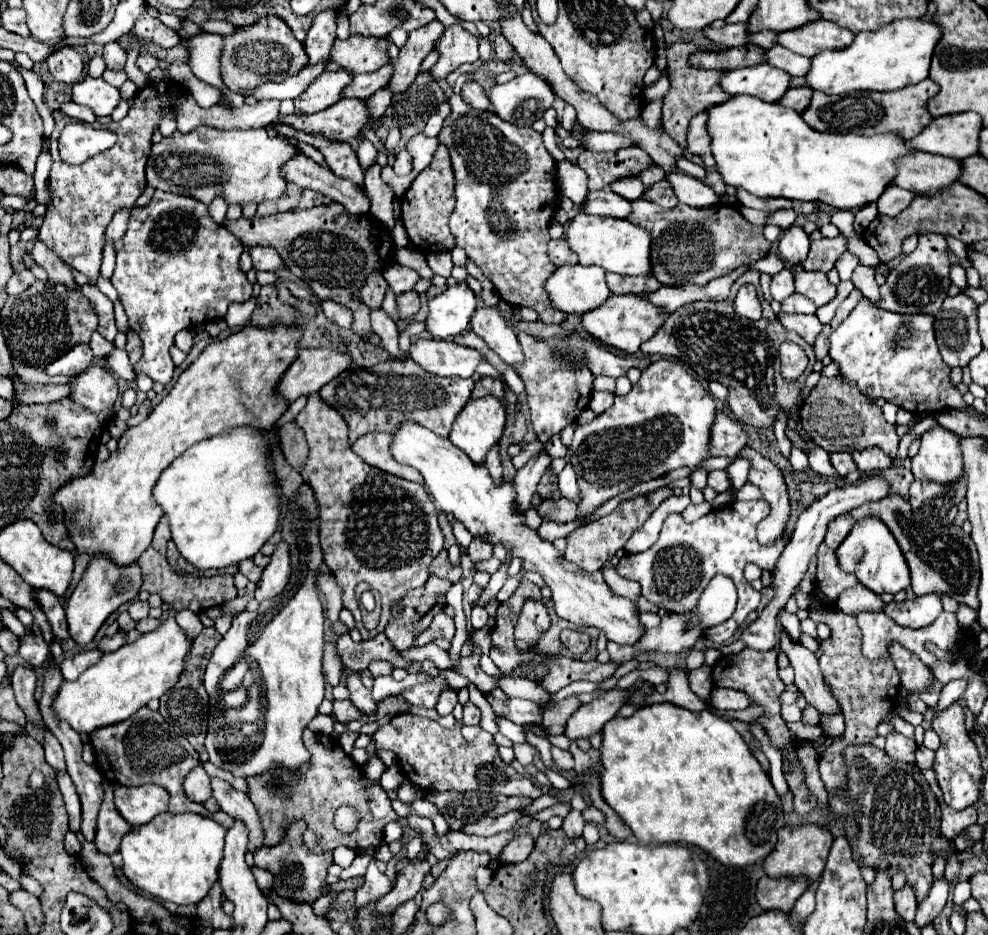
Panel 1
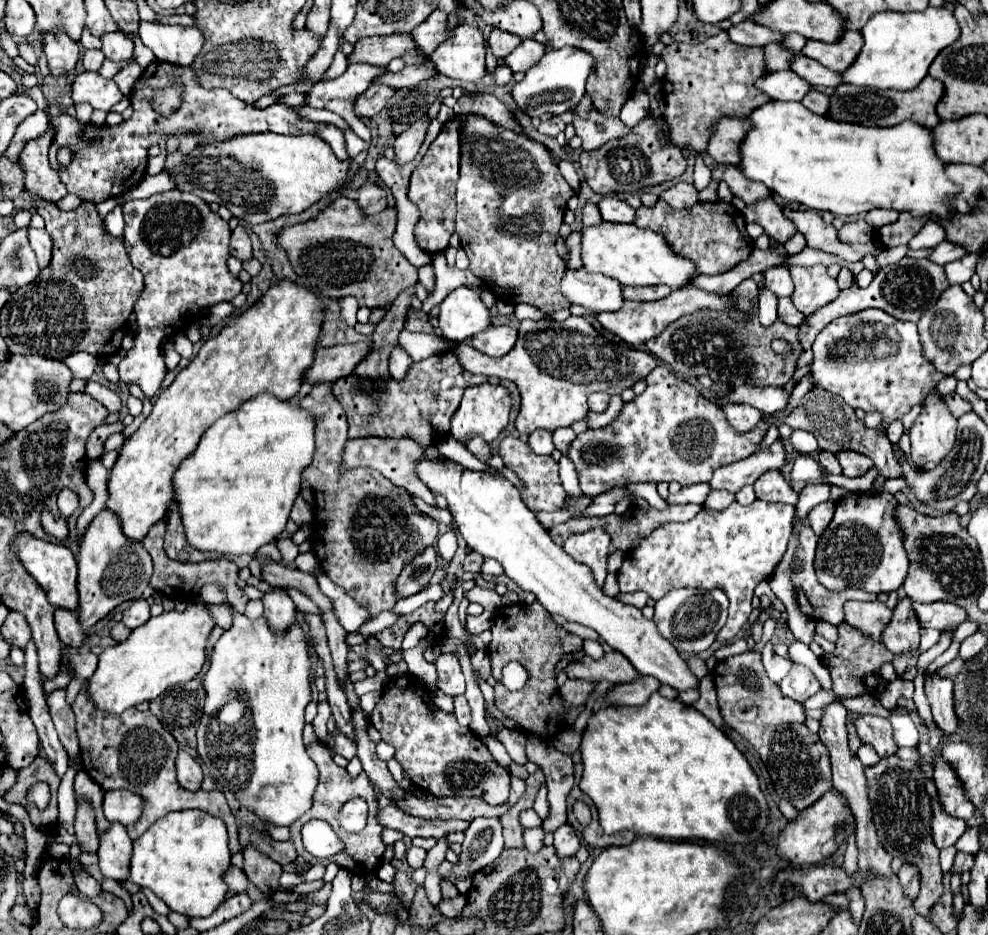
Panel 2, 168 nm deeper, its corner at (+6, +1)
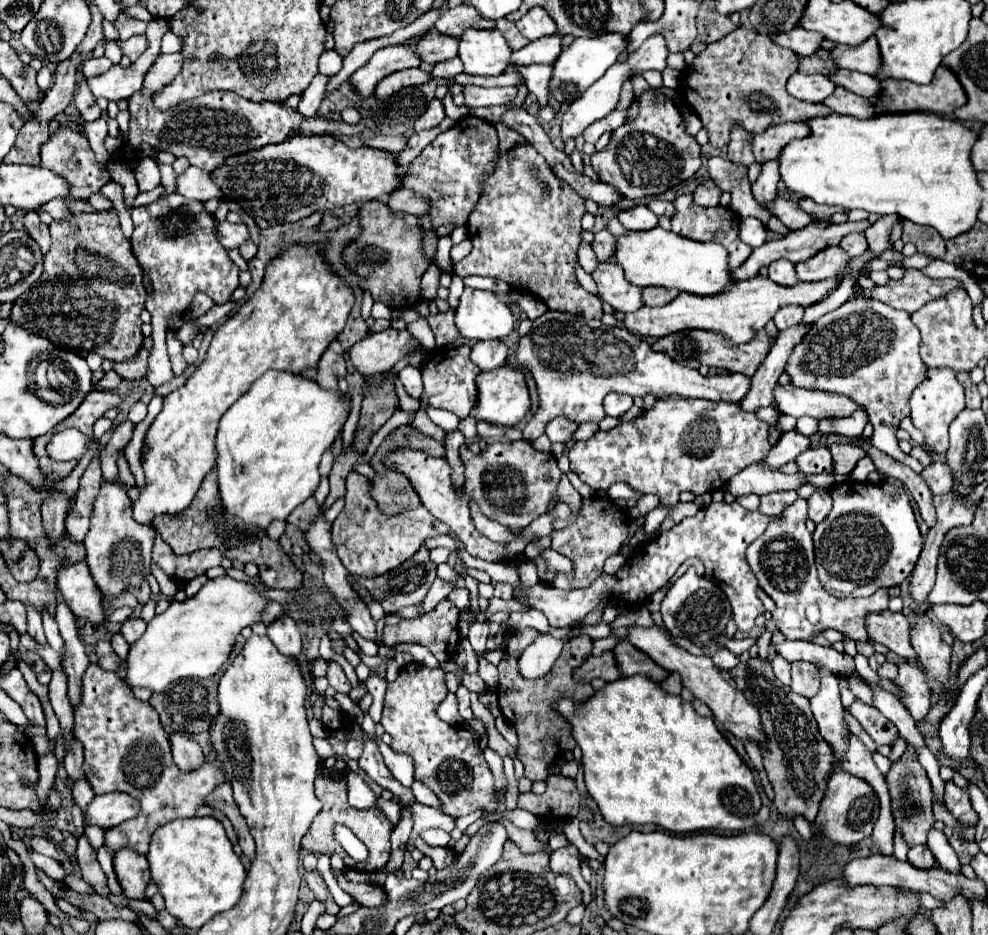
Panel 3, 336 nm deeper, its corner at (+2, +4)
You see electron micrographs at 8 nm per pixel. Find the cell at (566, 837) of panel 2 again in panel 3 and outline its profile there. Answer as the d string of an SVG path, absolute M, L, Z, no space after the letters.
M566 846L566 848L556 850L556 852L550 856L550 868L552 868L552 872L556 872L556 874L570 874L570 876L576 880L576 884L578 884L580 890L590 888L590 886L584 882L582 874L580 874L578 848L576 848L576 846Z

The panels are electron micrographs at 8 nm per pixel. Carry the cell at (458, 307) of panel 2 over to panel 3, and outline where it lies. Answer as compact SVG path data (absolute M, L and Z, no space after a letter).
M466 288L456 308L456 326L470 340L504 340L516 328L516 316L494 292Z

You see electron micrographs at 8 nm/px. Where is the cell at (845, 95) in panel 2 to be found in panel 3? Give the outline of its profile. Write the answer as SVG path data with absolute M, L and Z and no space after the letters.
M940 66L934 74L934 80L926 86L912 84L908 80L882 80L882 96L876 100L876 112L878 114L890 114L890 112L934 112L942 116L950 116L956 108L966 104L964 88L960 80L956 80L956 74L950 72L950 68Z

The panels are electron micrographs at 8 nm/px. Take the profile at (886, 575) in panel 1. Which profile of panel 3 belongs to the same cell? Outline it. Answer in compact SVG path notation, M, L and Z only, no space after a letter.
M844 480L828 492L834 502L832 510L814 530L816 568L822 586L828 592L864 598L878 588L902 584L912 574L924 546L904 488L888 482L864 484Z

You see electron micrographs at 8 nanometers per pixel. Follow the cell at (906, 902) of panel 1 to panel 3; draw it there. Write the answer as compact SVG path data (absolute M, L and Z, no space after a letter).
M926 844L910 848L908 862L914 864L914 866L918 866L918 868L932 868L932 866L936 866L936 858L932 856L932 852L928 850Z

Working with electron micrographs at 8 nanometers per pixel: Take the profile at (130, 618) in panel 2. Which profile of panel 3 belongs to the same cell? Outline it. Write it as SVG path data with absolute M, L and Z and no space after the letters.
M128 618L122 628L120 628L120 634L124 636L124 640L128 642L128 646L132 646L146 630L146 622L142 618Z

